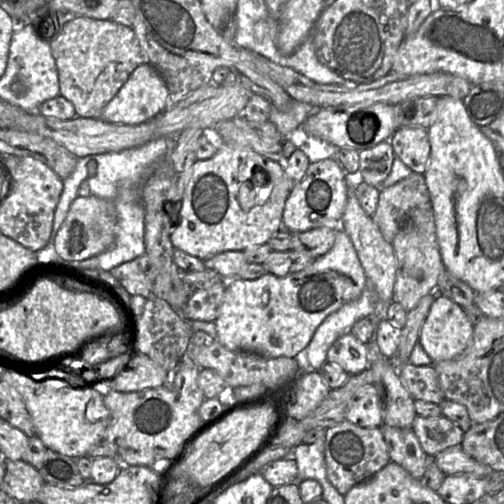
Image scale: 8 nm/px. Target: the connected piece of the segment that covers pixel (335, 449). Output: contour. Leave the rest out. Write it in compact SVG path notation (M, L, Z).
M347 420L326 429L324 454L327 478L342 495L374 476L391 461L380 427L362 428Z

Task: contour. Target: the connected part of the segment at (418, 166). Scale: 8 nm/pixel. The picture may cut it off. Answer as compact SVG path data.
M407 126L398 128L389 139L394 156L413 172L423 174L430 156L430 141L426 128Z

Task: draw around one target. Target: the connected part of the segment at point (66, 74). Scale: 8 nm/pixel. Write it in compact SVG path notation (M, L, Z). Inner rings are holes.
M84 16L61 18L55 23L53 36L50 45L58 70L60 95L73 104L76 116L80 118L100 119L105 106L116 96L131 73L146 63L146 56L134 30L113 20Z

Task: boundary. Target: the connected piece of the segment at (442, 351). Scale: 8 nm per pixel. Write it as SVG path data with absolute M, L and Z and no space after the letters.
M437 293L421 325L418 342L437 363L464 353L471 344L473 330L463 308Z

